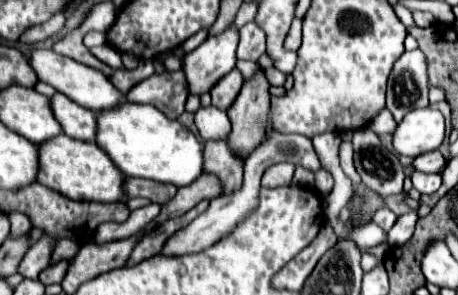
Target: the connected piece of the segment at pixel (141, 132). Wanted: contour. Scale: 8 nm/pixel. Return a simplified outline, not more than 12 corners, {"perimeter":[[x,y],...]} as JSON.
{"perimeter":[[148,104],[100,112],[96,142],[128,178],[204,174],[184,124]]}

